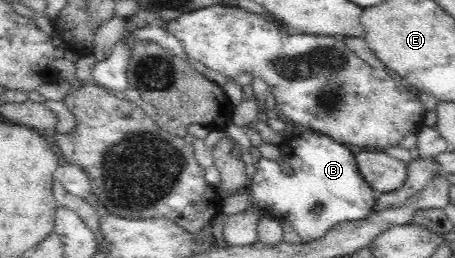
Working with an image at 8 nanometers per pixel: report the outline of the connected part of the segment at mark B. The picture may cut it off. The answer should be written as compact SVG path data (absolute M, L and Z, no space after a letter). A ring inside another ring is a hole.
M300 130L297 135L283 139L279 143L280 158L278 160L263 157L259 152L259 146L250 145L249 154L252 156L256 174L249 181L246 189L253 194L255 206L273 218L289 222L303 242L312 242L319 239L337 223L357 221L367 217L373 212L373 204L377 199L373 195L371 186L356 168L353 148L341 145L333 139L322 133L319 135L317 132ZM279 160L285 161L291 167L291 171L293 171L291 175L283 173ZM319 202L323 203L323 209L321 209L321 213L314 213L314 205Z

